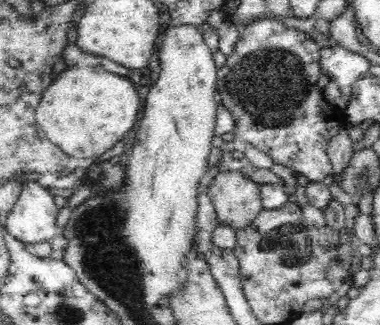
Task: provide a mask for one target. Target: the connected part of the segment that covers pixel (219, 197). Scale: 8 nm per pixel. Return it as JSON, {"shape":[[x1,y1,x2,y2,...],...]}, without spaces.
{"shape":[[219,171,209,182,208,196,220,224,245,228,263,210,260,185,240,171]]}

